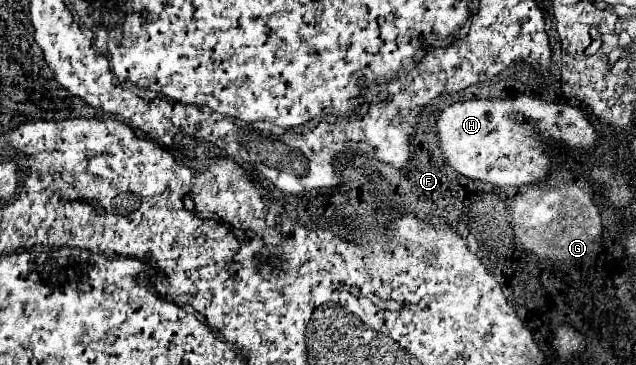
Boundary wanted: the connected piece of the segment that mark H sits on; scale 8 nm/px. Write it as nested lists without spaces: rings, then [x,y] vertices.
[[[518,95],[516,99],[470,99],[452,103],[438,113],[436,135],[440,137],[440,153],[448,167],[466,179],[486,181],[494,187],[542,181],[550,167],[550,159],[544,153],[544,143],[550,139],[564,141],[574,149],[588,149],[596,145],[598,139],[586,113],[578,107],[548,103],[528,95]]]

